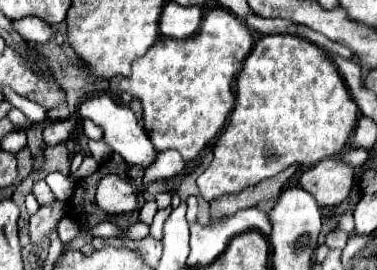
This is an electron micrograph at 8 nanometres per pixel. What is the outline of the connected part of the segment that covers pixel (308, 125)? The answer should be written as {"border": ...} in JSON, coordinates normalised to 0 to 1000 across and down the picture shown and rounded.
{"border":[[[708,126],[676,163],[629,281],[629,363],[607,459],[565,548],[565,600],[523,659],[533,726],[560,748],[581,726],[629,719],[645,696],[676,689],[714,652],[735,652],[772,607],[788,607],[798,630],[836,615],[846,593],[889,578],[915,548],[947,444],[952,400],[926,356],[889,230],[857,193],[857,178],[798,133]]]}

